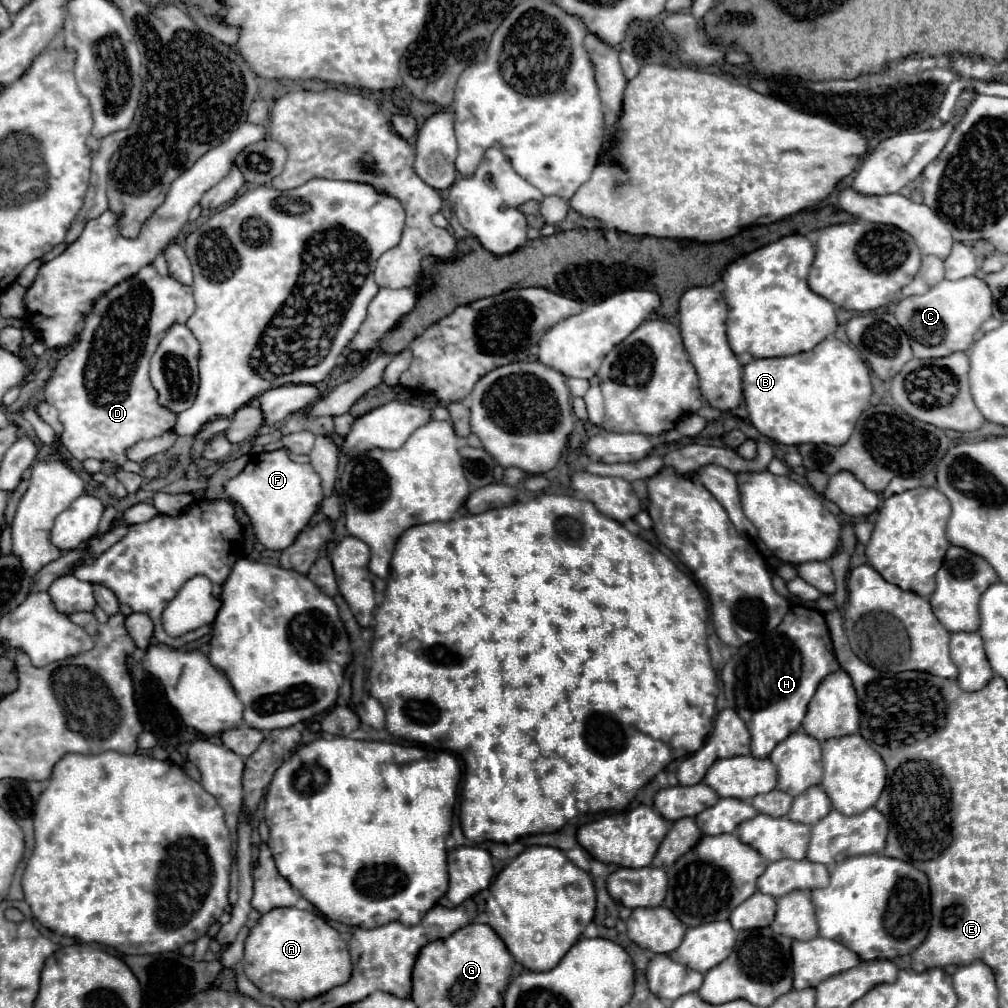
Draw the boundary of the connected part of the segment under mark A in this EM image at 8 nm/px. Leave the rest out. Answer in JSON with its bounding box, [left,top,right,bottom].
[245,908,351,1000]

